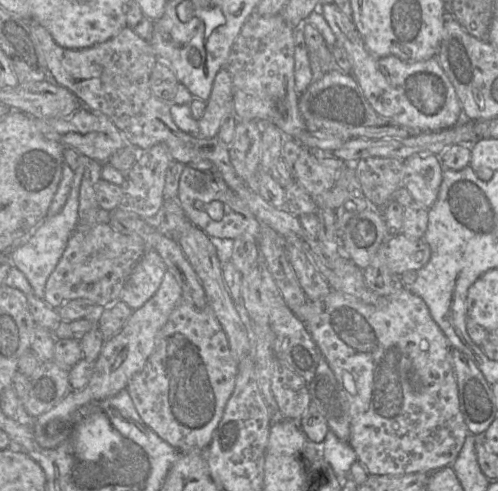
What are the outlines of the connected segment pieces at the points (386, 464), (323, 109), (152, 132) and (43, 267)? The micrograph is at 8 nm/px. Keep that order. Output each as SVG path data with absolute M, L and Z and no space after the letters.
M407 287L385 297L385 306L367 305L354 296L331 290L324 298L309 301L300 308L298 317L304 322L314 342L333 371L339 387L345 396L350 414L350 440L358 460L365 466L370 475L405 475L410 473L433 473L446 466L451 466L456 460L468 434L460 410L458 386L451 358L451 344L433 320L424 300L412 293Z
M337 68L327 71L299 95L299 111L308 131L328 132L345 141L354 138L372 140L405 138L422 133L421 131L412 131L392 119L378 114L364 96L355 78Z
M31 18L28 21L31 31L41 45L51 79L76 95L84 107L106 115L117 127L127 144L136 147L140 151L145 151L157 144L165 144L169 149L172 161L187 165L192 162L209 160L217 166L224 181L234 193L237 194L244 186L248 187L247 182L236 174L231 164L229 144L220 140L217 135L212 138L203 138L183 132L176 126L171 117L171 103L161 101L152 94L149 79L157 57L150 44L136 35L133 29L124 27L115 37L88 48L67 49L59 46L48 30L38 22Z
M79 155L71 191L63 208L54 216L45 218L32 232L28 241L10 253L9 262L21 270L28 279L36 297L43 299L46 282L56 268L66 249L71 234L75 231L78 220L80 185L84 171L91 159Z

